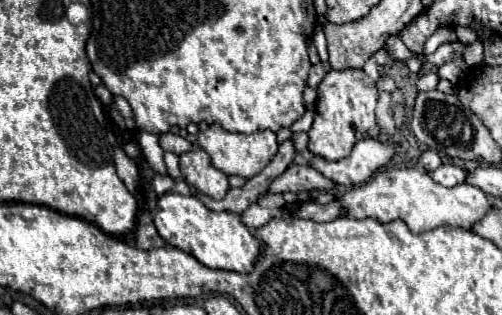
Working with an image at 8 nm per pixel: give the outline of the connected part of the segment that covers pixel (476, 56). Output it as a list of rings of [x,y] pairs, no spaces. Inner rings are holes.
[[[477,40],[471,46],[467,46],[465,58],[463,58],[469,66],[479,66],[483,62],[483,44]]]

